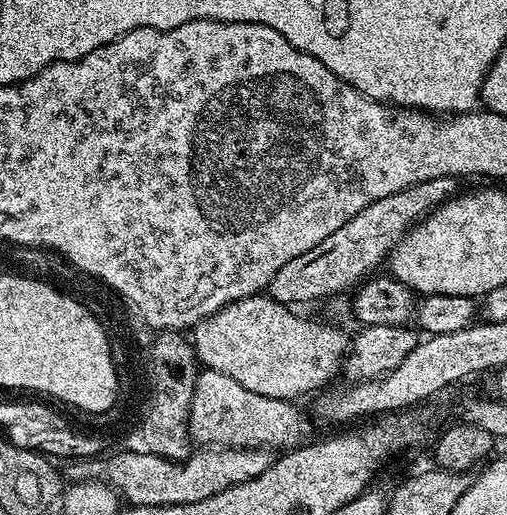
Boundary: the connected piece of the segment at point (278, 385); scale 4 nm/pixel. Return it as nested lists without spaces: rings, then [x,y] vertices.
[[[266,295],[237,299],[192,328],[191,344],[195,356],[204,368],[221,371],[221,375],[229,375],[229,379],[241,383],[241,387],[257,391],[257,395],[265,395],[269,399],[294,402],[299,399],[295,397],[303,397],[311,392],[314,394],[326,381],[340,376],[349,352],[349,337],[331,325],[306,321],[295,313],[298,312],[294,308],[277,303]]]

